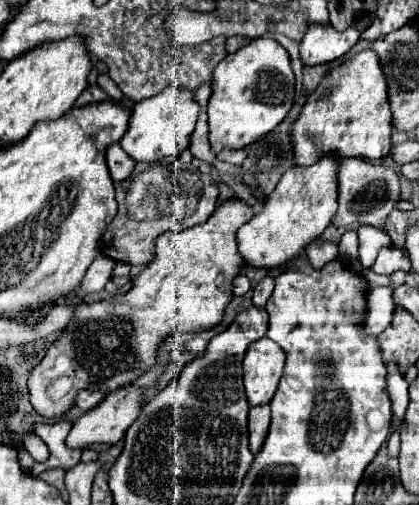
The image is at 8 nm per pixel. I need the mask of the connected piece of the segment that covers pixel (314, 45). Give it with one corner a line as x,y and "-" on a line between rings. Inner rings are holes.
312,23
306,29
304,39
300,41
300,57
306,65
328,63
348,53
358,39
360,31
354,27
348,27
346,31
336,31
330,23

